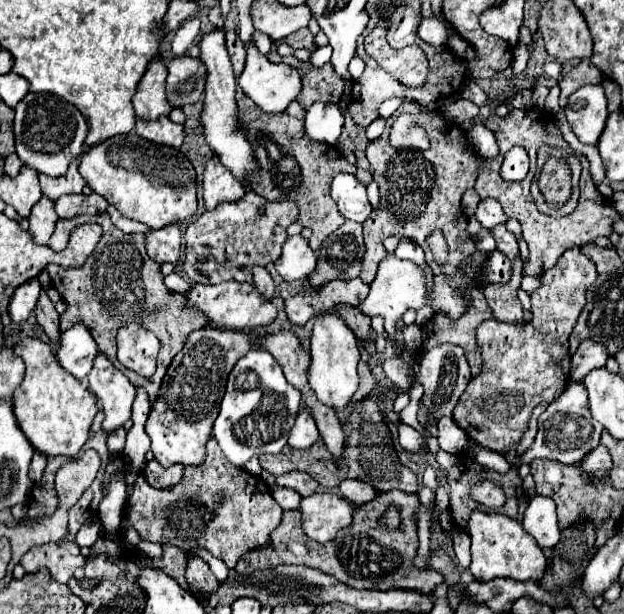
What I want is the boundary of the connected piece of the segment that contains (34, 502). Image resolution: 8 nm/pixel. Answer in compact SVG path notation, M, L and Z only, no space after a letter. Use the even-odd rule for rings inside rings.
M48 456L46 470L42 474L42 480L38 480L32 488L32 496L28 502L28 518L42 518L50 516L58 504L56 490L54 490L54 476L62 464L70 462L66 456Z

